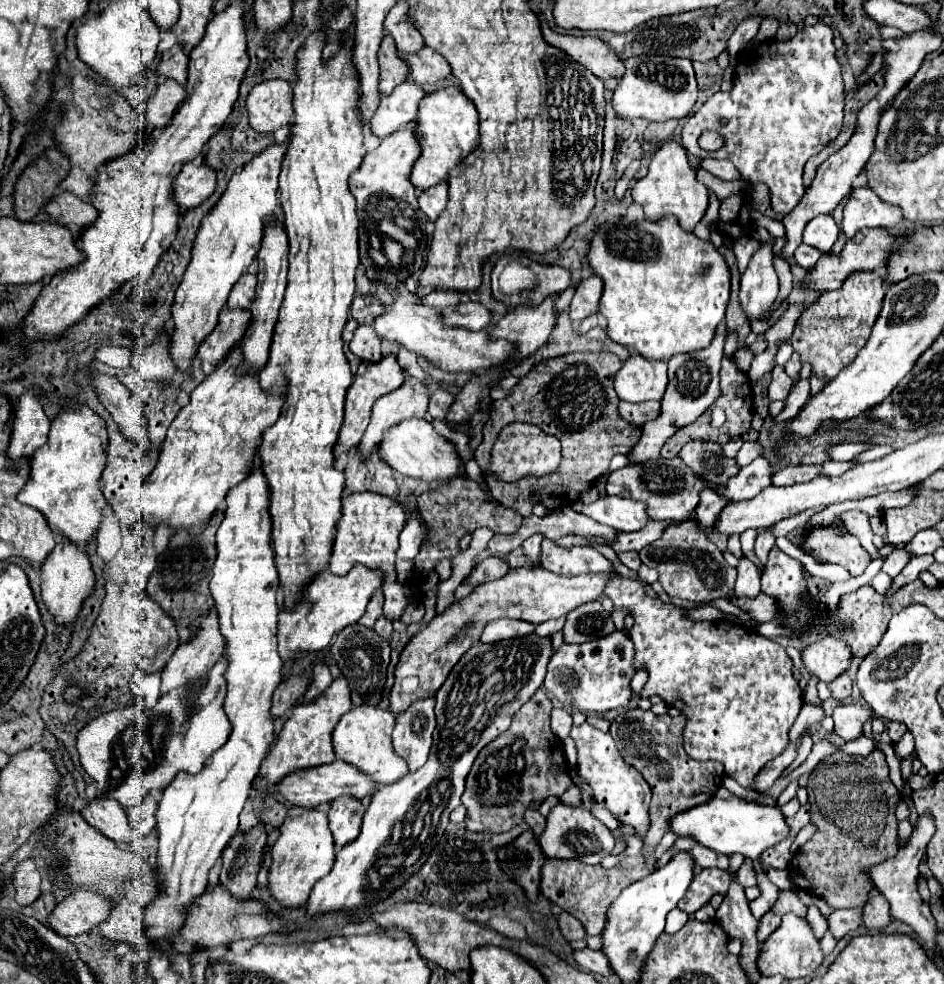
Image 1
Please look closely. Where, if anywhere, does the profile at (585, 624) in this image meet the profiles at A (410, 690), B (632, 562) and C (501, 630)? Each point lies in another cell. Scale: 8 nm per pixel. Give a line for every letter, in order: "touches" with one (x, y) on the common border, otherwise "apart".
A: touches (581, 605)
B: apart
C: apart

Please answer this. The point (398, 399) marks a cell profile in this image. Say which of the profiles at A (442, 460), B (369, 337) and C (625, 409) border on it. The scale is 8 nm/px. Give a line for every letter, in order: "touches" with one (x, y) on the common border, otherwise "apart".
A: touches (393, 425)
B: apart
C: apart

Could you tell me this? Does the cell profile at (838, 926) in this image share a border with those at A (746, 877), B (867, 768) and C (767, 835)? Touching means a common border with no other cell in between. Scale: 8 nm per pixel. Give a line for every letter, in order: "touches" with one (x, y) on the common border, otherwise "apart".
A: apart
B: touches (849, 907)
C: apart

